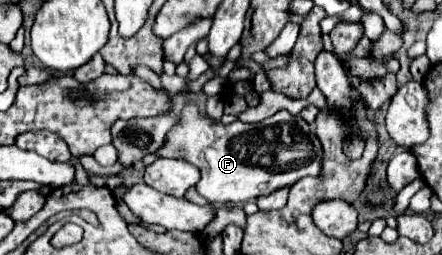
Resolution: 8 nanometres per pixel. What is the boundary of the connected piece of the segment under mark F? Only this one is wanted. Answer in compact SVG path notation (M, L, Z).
M187 103L179 125L171 129L167 145L157 155L181 157L193 163L201 171L197 191L213 205L223 201L253 201L277 189L291 187L303 177L319 177L323 167L323 147L313 127L301 115L291 115L285 109L257 125L243 121L223 125L201 117L197 107Z

